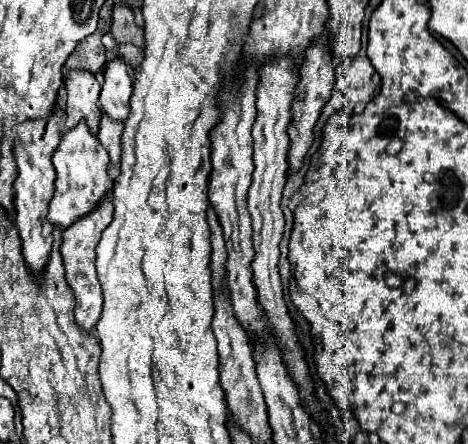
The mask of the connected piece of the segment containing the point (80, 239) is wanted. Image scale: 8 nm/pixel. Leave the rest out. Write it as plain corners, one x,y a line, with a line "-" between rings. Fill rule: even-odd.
104,197
100,207
94,209
90,215
84,215
82,219
78,219
76,223
72,223
68,229
62,231
62,245
60,245
60,253
62,253
62,261
64,261
64,271
66,271
66,283
70,285
74,299
76,299
76,307
74,307
74,319
76,323
86,329
88,333
94,331
100,313
102,313
102,289
96,277
96,267
94,267
94,259
96,259
96,245
100,241
102,231
112,223
112,197

